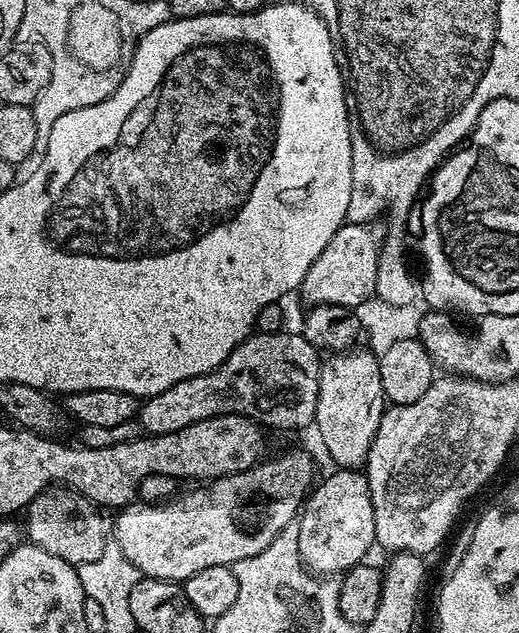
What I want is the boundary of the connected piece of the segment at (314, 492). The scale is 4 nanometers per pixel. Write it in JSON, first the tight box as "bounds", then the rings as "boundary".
{"bounds":[295,468,375,576],"boundary":[[[337,468],[334,471],[334,474],[327,475],[322,482],[320,479],[312,487],[295,522],[301,560],[305,563],[306,570],[317,576],[333,576],[336,575],[336,570],[344,572],[351,569],[375,546],[375,512],[371,504],[369,477],[357,468]]]}

